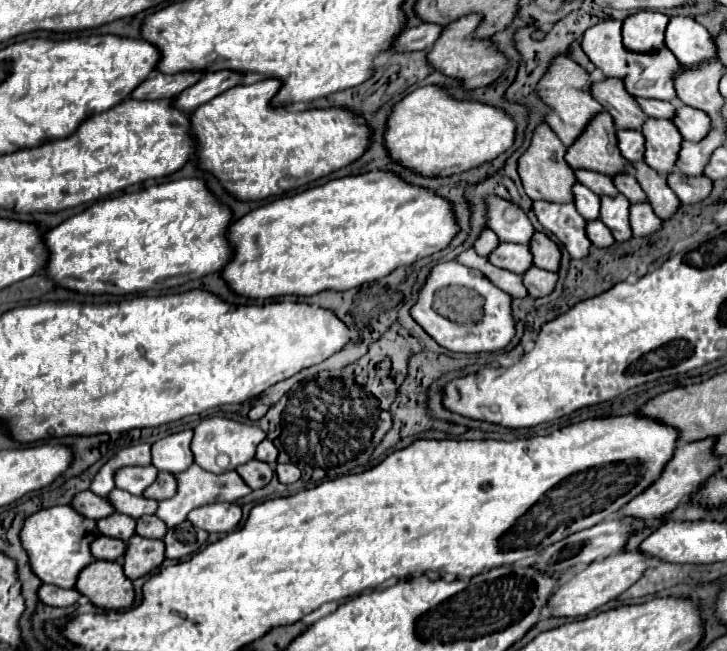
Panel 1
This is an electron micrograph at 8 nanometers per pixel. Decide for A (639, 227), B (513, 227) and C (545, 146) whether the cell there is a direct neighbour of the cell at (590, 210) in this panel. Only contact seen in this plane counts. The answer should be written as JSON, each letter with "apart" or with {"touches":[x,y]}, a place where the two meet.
{"A":"apart","B":"apart","C":{"touches":[574,192]}}

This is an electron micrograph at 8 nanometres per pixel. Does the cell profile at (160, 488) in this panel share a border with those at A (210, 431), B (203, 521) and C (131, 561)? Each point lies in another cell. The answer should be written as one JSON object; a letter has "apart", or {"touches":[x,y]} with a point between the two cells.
{"A":"apart","B":"apart","C":"apart"}

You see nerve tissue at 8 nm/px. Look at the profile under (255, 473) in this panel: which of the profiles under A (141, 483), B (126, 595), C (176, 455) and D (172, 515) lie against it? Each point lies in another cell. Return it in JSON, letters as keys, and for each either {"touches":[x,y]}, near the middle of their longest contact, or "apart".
{"A":"apart","B":"apart","C":"apart","D":{"touches":[243,480]}}

